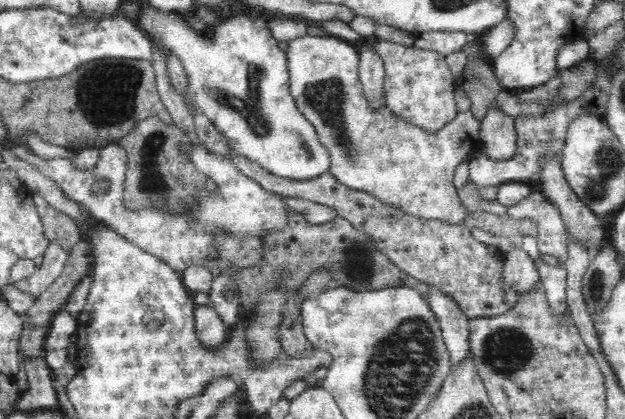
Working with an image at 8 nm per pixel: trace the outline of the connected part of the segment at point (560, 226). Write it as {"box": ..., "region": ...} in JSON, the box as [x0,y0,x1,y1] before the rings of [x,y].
{"box":[507,192,568,265],"region":[[[530,192],[528,197],[522,199],[516,203],[516,205],[511,205],[507,207],[507,219],[532,219],[538,223],[538,237],[537,237],[537,248],[539,253],[542,255],[553,255],[561,259],[563,265],[564,261],[568,255],[568,244],[567,244],[567,228],[563,223],[560,210],[556,206],[546,199],[546,196],[542,192]]]}

